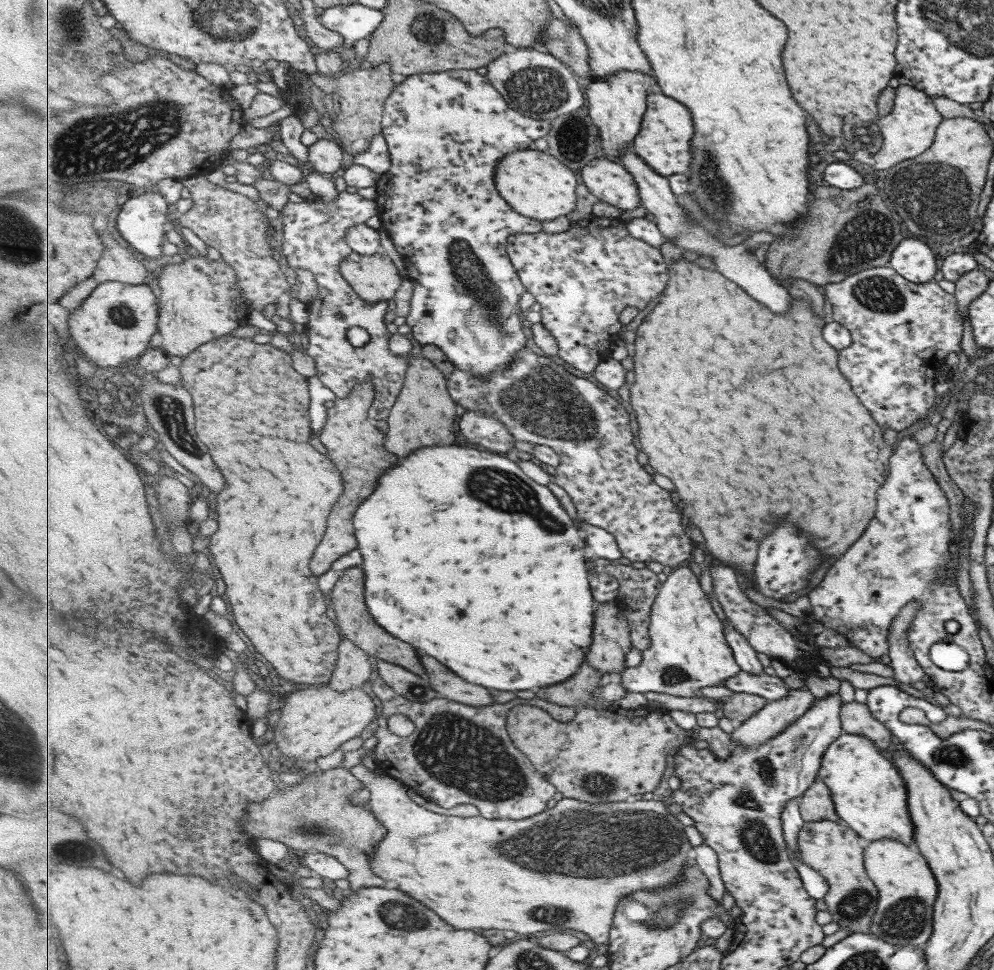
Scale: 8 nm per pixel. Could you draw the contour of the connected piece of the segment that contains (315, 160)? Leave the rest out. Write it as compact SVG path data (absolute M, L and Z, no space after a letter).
M320 139L310 146L310 162L316 170L335 177L346 160L344 151L337 140Z

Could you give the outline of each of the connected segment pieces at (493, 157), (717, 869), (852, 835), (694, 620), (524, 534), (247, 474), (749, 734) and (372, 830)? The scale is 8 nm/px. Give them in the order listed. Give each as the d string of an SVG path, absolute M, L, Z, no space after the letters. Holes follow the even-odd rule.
M442 68L442 71L437 73L418 73L409 76L404 82L397 85L397 90L390 96L385 108L383 125L383 134L389 142L394 166L389 173L383 175L378 184L376 199L380 208L379 217L383 222L383 230L390 232L400 254L408 262L411 279L416 283L416 293L406 323L411 326L413 336L422 345L438 346L455 366L468 370L468 372L474 372L474 376L488 378L488 376L494 375L494 372L504 372L506 368L512 366L518 354L528 346L528 334L524 330L526 321L523 319L522 306L520 306L522 297L528 292L528 288L513 263L513 257L510 256L510 236L520 232L542 232L546 228L546 222L524 216L510 204L509 200L506 200L506 197L502 196L497 186L498 167L509 154L530 150L540 138L548 138L550 132L553 131L554 123L551 120L536 120L534 117L518 112L518 109L511 106L506 97L492 84L489 75L482 76L476 70L446 71Z
M704 842L704 844L694 847L692 853L694 854L696 864L698 864L701 870L711 879L711 894L722 904L727 885L723 880L721 860L718 851Z
M830 820L806 822L800 835L800 850L806 864L821 873L829 885L828 895L824 898L828 907L827 912L832 915L832 921L849 934L868 934L878 903L878 890L865 869L865 849L859 845L859 838L857 832L848 828L843 821Z
M680 566L664 582L653 608L650 634L654 645L650 650L642 651L642 664L616 677L630 692L664 692L692 698L704 688L724 686L726 680L743 672L722 618L716 614L700 578L689 566Z
M438 445L424 447L406 458L406 464L392 468L384 478L374 496L362 504L358 510L358 540L360 550L364 552L364 568L368 576L368 600L370 612L374 612L376 620L394 636L422 648L430 656L438 656L446 666L454 668L466 680L506 690L506 692L520 692L520 690L534 690L544 686L554 686L560 682L570 680L578 675L581 669L589 663L589 652L594 644L594 628L597 628L598 600L594 598L591 575L588 572L586 558L591 555L589 543L574 518L562 506L560 498L539 482L536 482L519 464L506 456L466 446Z
M226 335L204 344L192 355L184 358L180 367L182 369L181 384L189 389L190 393L193 393L194 400L198 400L196 402L198 432L202 432L202 440L206 440L206 444L210 444L214 458L218 460L218 464L226 472L226 478L230 480L230 486L226 488L226 492L220 494L220 500L218 500L220 530L214 534L214 554L216 554L218 566L222 568L224 576L234 578L234 582L236 582L236 584L228 582L228 598L232 600L232 610L236 614L236 620L244 628L244 632L254 640L256 648L278 668L282 677L298 684L324 683L328 685L332 682L339 666L340 642L343 641L344 636L338 630L340 624L336 624L336 620L332 620L328 616L328 600L326 600L326 594L320 590L320 582L318 582L318 578L312 570L312 558L314 558L318 546L322 544L322 540L328 532L328 518L330 518L336 502L340 500L340 496L346 492L346 484L344 484L342 472L336 468L336 464L330 460L330 456L316 450L310 442L294 442L292 444L292 434L312 434L312 420L308 420L310 418L310 404L312 404L308 376L304 376L295 369L292 353L276 348L271 343L258 344L253 342L252 338L240 338L233 335ZM216 392L222 394L224 402L214 404Z
M804 683L802 688L790 690L788 698L770 701L748 722L738 724L732 733L733 739L750 746L762 746L778 734L786 732L796 720L800 720L815 702L815 697Z
M342 764L326 772L318 773L318 776L310 776L306 780L294 786L281 785L278 791L264 802L256 802L246 813L244 820L248 820L248 826L244 826L244 831L250 835L262 839L274 839L284 842L287 848L293 852L307 850L307 852L321 852L339 858L350 870L351 890L360 891L372 886L388 886L386 880L376 876L370 860L376 846L388 836L386 826L382 824L382 819L374 814L374 810L369 804L354 804L354 791L362 788L362 781L352 772L352 769L345 768Z

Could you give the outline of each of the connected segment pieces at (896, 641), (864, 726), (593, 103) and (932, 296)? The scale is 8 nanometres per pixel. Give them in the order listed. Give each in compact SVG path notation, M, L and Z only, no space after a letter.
M914 600L902 606L898 616L894 618L888 632L888 653L886 660L894 670L894 682L901 688L910 691L910 684L922 681L925 670L915 660L910 644L908 644L908 627L916 617L920 604Z
M846 702L841 708L841 727L844 733L869 737L880 750L886 750L892 744L892 733L872 716L866 703Z
M632 71L618 72L604 80L593 80L588 86L588 106L592 118L601 128L604 150L610 159L617 160L626 148L635 146L642 132L646 112L649 111L649 95L658 89L659 83L655 76Z
M889 266L869 268L862 272L856 272L856 274L842 280L842 282L826 284L822 291L823 294L826 294L828 302L832 304L834 320L851 332L851 344L842 349L842 372L846 372L846 376L850 376L850 384L854 384L854 392L858 392L858 396L862 396L862 405L866 404L865 408L868 408L871 416L874 416L874 421L878 422L879 427L882 427L882 430L890 427L902 434L902 431L906 430L907 427L929 415L928 411L935 404L937 397L934 390L934 385L937 383L937 371L945 364L946 356L950 352L962 355L963 318L960 316L960 312L958 312L956 296L943 290L935 280L924 284L914 284L914 282L910 282L910 280L900 276Z

